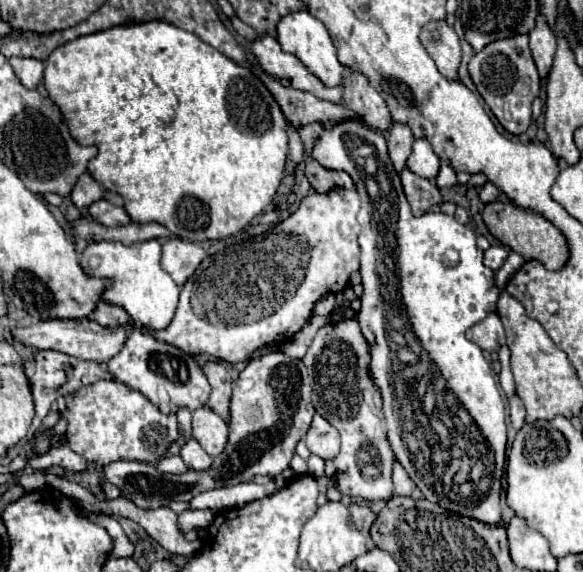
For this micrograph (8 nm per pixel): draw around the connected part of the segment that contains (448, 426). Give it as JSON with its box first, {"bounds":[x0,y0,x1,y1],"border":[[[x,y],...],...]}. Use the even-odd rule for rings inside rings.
{"bounds":[311,119,507,525],"border":[[[359,119],[341,121],[331,127],[323,125],[323,131],[311,149],[311,157],[325,169],[349,173],[361,197],[357,221],[361,225],[359,261],[365,291],[361,295],[357,321],[369,343],[369,371],[381,391],[387,439],[395,459],[403,465],[427,501],[461,517],[473,517],[485,525],[501,525],[499,499],[507,443],[505,405],[499,393],[498,377],[483,357],[481,347],[465,339],[469,327],[495,311],[501,289],[493,285],[493,271],[483,265],[483,253],[475,247],[473,231],[445,213],[429,211],[421,217],[413,217],[403,195],[401,179],[389,161],[385,137]],[[453,441],[465,451],[461,459],[467,461],[467,467],[449,467],[449,463],[441,461],[435,453],[439,445],[441,449],[451,451]]]}

